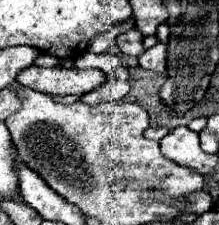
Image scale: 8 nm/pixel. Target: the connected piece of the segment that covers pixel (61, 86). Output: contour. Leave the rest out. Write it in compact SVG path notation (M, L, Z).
M28 66L18 74L18 82L42 94L76 94L84 96L100 88L108 76L102 70L78 70L78 68L40 68Z

